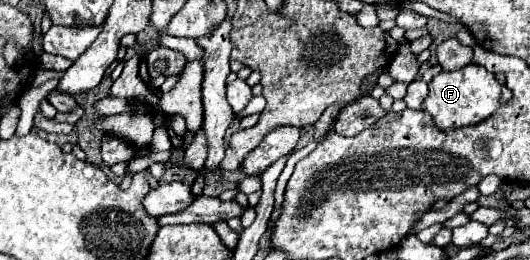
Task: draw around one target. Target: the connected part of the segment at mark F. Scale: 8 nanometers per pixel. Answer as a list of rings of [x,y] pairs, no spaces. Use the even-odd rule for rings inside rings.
[[[469,64],[461,70],[437,74],[429,82],[429,96],[423,102],[423,110],[433,116],[437,126],[447,130],[447,128],[479,124],[481,120],[489,118],[493,114],[493,110],[503,106],[509,98],[511,98],[511,90],[505,84],[499,84],[495,74],[487,72],[483,66]],[[501,96],[503,96],[503,102],[501,102]]]

